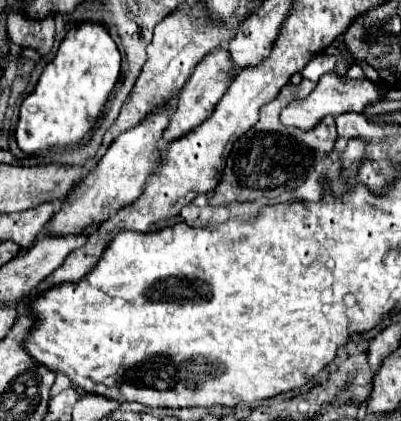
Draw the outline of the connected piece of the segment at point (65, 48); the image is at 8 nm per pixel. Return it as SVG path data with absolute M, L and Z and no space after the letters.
M86 21L84 25L70 29L64 41L60 43L56 57L46 65L44 73L40 75L36 89L22 101L20 119L16 125L18 147L24 153L36 153L36 151L46 151L50 145L78 143L92 129L92 119L98 119L108 95L112 93L118 81L118 75L120 75L120 51L104 23Z

